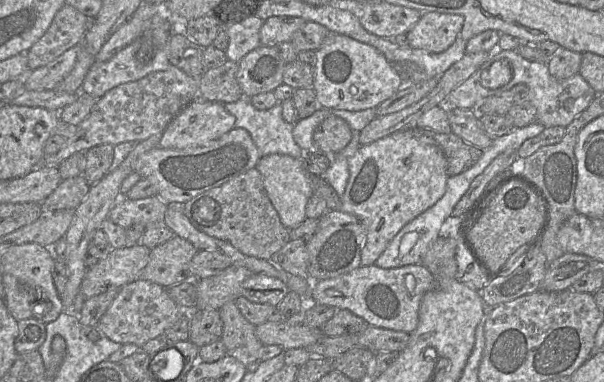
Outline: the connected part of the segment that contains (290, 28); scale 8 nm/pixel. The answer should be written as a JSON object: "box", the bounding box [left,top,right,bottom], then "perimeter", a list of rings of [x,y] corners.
{"box":[260,16,307,47],"perimeter":[[[274,16],[266,19],[260,30],[261,45],[274,47],[279,43],[292,42],[295,33],[307,21],[300,17]]]}

